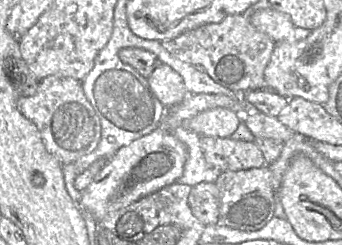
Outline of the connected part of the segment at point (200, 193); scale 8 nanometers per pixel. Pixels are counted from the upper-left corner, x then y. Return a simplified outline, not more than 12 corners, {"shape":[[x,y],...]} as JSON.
{"shape":[[214,182],[192,186],[188,202],[205,226],[219,222]]}

